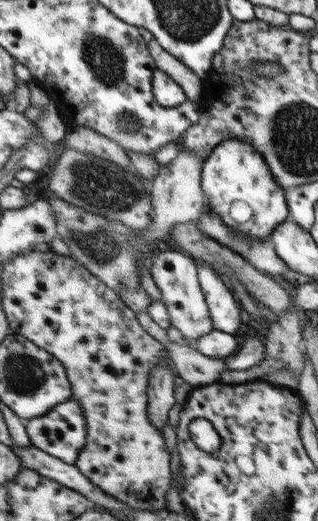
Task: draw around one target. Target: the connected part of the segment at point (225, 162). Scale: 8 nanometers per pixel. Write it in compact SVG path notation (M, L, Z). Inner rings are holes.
M227 138L215 146L202 163L202 189L206 193L207 207L239 236L267 240L290 214L290 207L285 206L283 188L275 182L275 176L259 150L245 138Z

